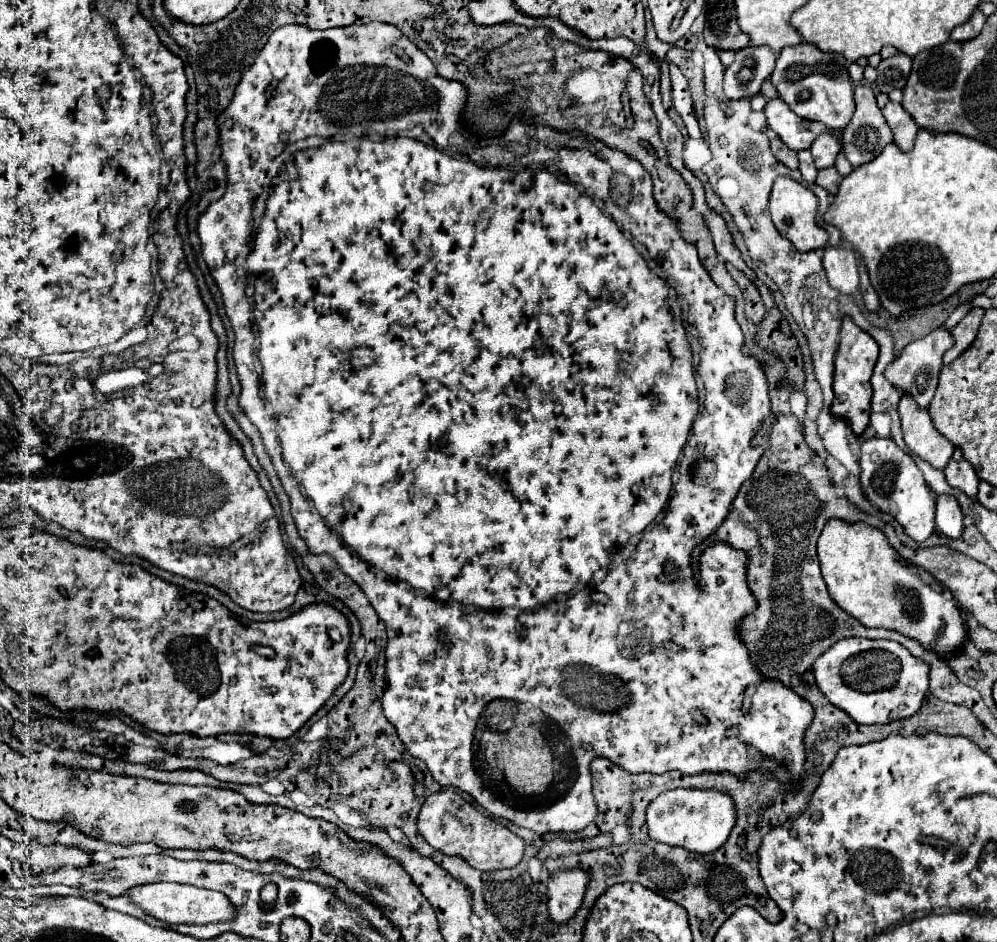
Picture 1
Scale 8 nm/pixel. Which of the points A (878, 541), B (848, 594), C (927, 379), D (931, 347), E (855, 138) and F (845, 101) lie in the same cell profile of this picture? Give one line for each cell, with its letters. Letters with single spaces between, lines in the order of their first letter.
A B
C D
E
F

